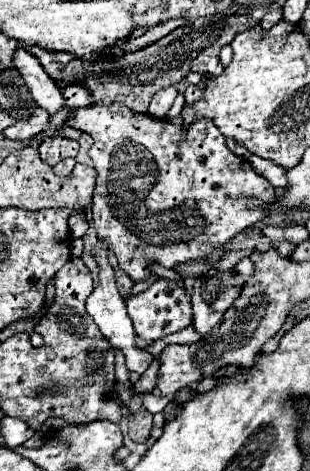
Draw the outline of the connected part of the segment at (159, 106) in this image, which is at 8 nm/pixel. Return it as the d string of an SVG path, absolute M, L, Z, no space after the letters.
M169 87L169 89L163 89L161 93L157 93L157 95L153 97L153 101L149 104L149 115L156 118L164 118L177 95L178 91L175 87Z

